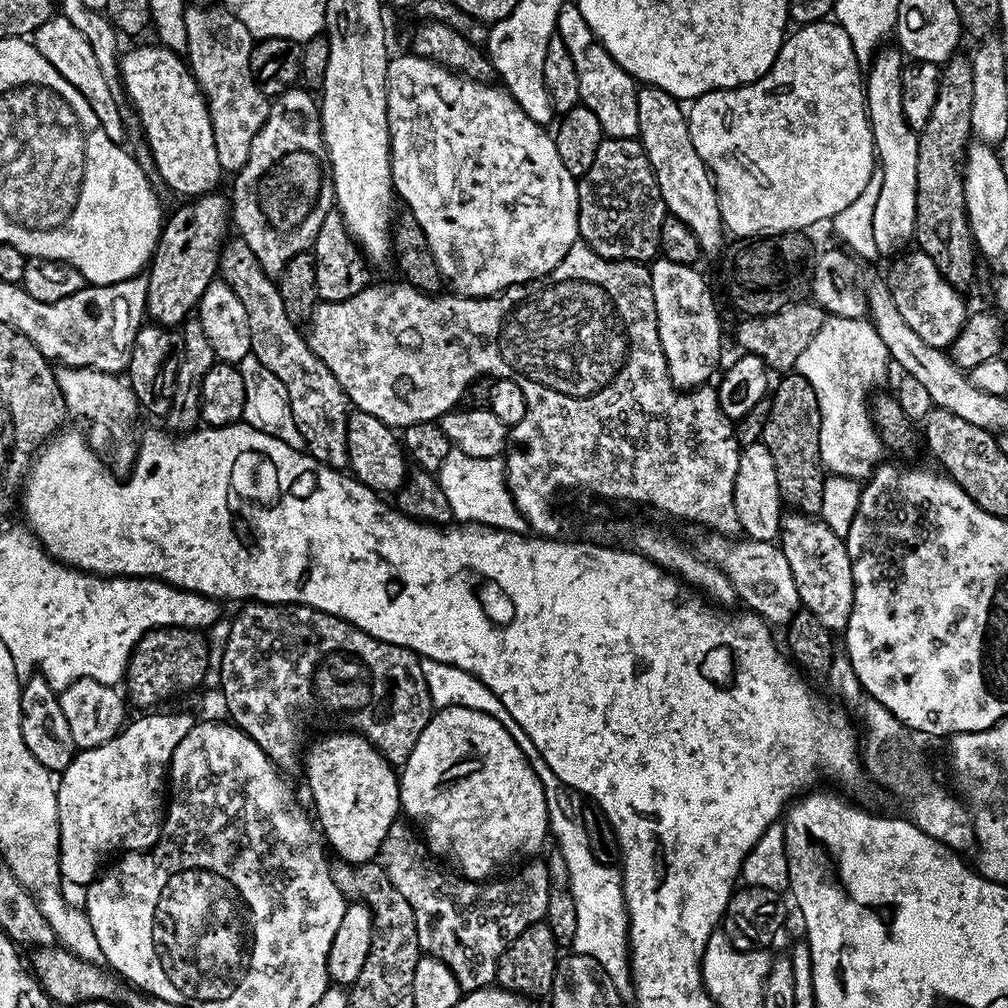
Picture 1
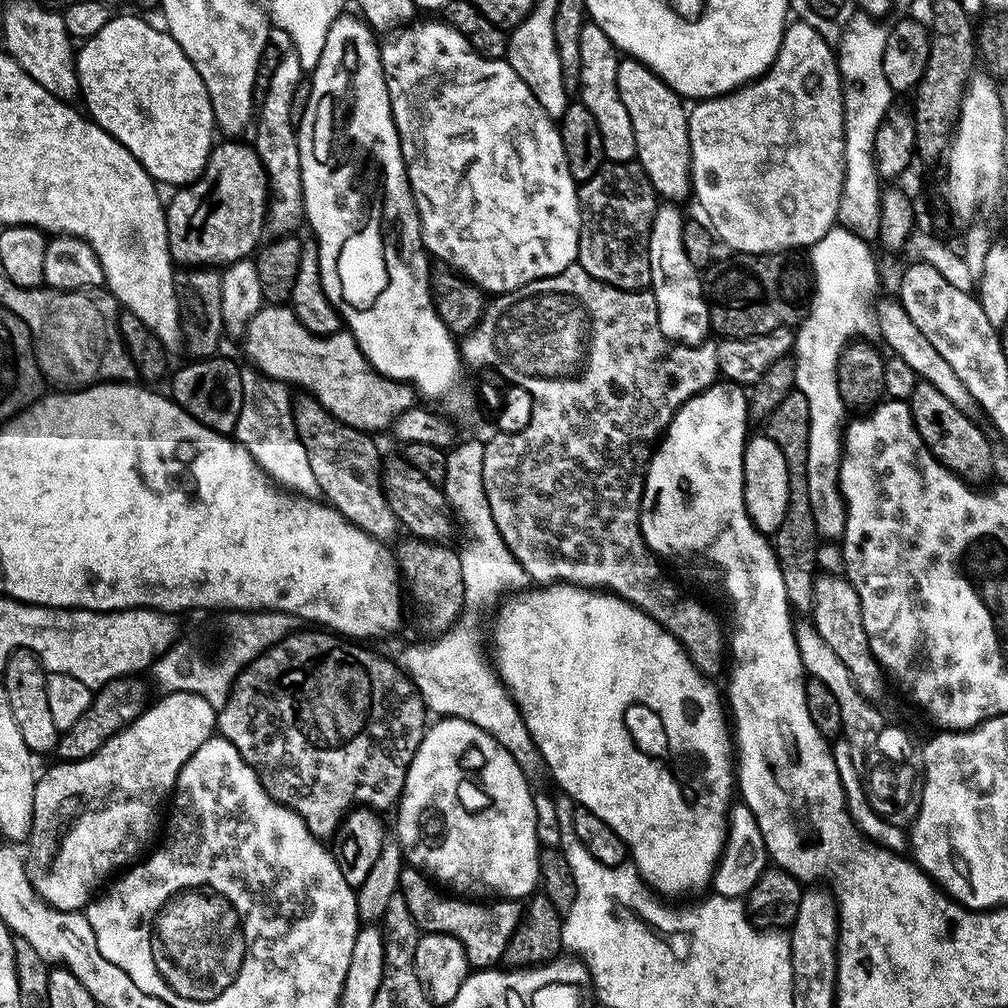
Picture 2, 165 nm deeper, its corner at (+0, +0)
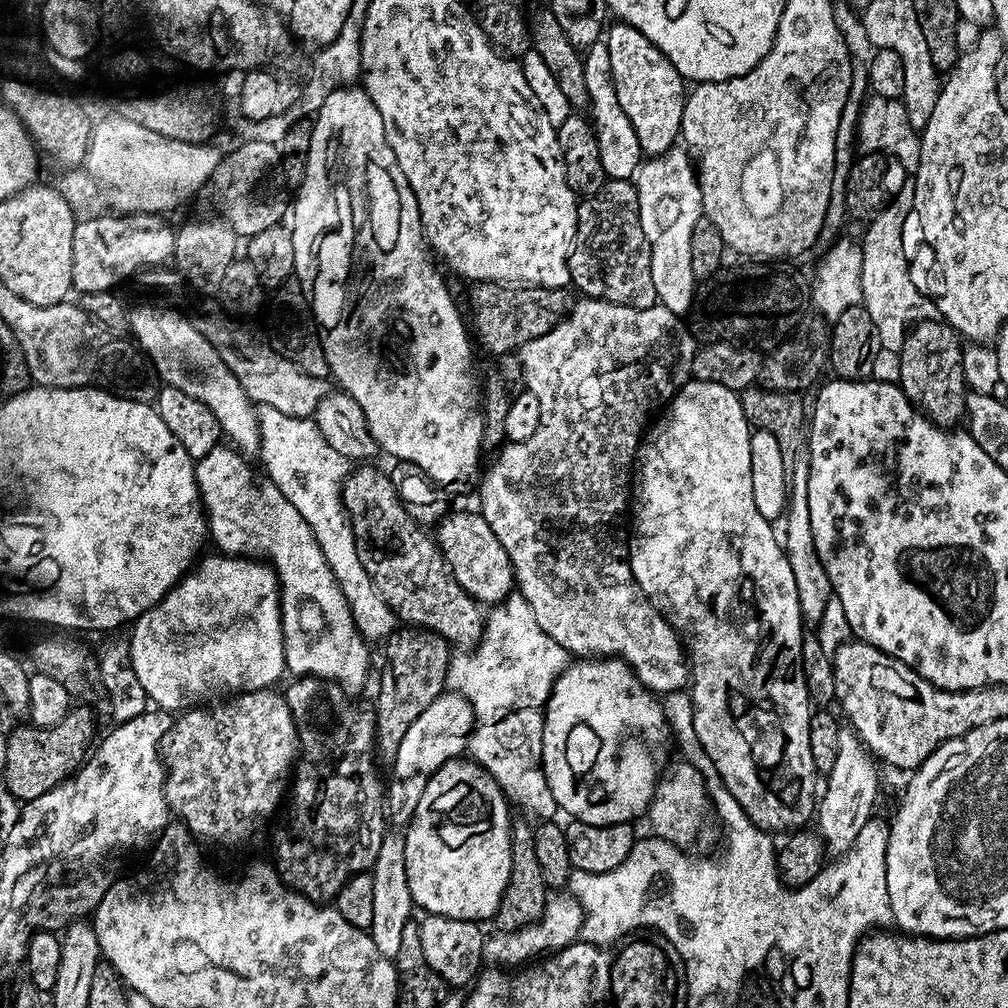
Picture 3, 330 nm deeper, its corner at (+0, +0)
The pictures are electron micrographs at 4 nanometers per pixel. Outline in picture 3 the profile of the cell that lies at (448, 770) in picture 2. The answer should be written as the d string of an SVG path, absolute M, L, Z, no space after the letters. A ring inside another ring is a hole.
M468 758L446 762L426 782L422 798L403 833L406 850L406 878L417 909L455 920L491 921L502 902L506 882L510 880L510 842L513 821L508 820L510 801L485 768Z

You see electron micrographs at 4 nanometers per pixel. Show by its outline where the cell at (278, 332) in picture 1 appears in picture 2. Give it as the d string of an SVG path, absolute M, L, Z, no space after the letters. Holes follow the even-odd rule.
M307 394L293 399L292 417L298 438L302 446L306 446L306 458L310 458L310 470L314 470L320 496L366 534L376 540L392 542L402 525L386 500L382 455L379 446L372 441L375 439L369 433L337 420Z

